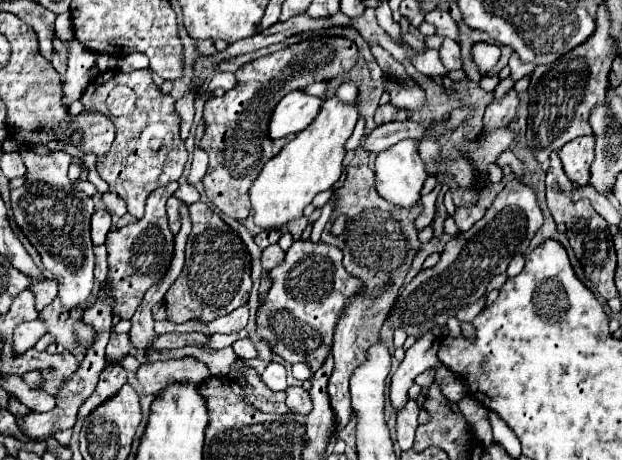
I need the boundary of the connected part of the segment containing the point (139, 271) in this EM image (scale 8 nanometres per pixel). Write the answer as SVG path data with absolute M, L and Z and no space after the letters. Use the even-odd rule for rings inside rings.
M171 182L163 188L157 188L151 192L145 204L145 216L137 222L131 222L123 228L111 230L107 234L107 252L109 252L109 280L113 282L115 290L115 314L129 320L133 318L137 306L143 302L145 292L157 284L163 274L169 270L173 260L173 246L175 236L171 234L167 226L167 214L165 214L165 202L173 192L177 190L177 182Z

